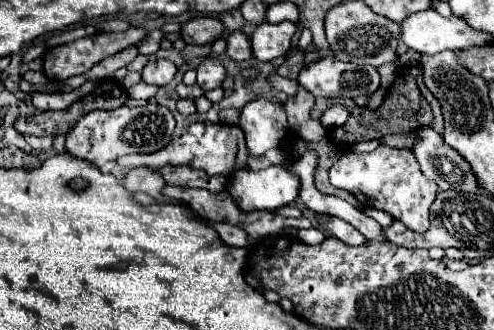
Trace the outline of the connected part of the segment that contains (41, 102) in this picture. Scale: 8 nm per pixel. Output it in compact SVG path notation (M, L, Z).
M87 81L83 83L79 89L71 91L71 93L33 93L31 101L37 109L41 111L49 111L49 109L65 109L71 103L75 103L77 99L85 97L85 93L91 93L93 87L97 85L97 81Z

